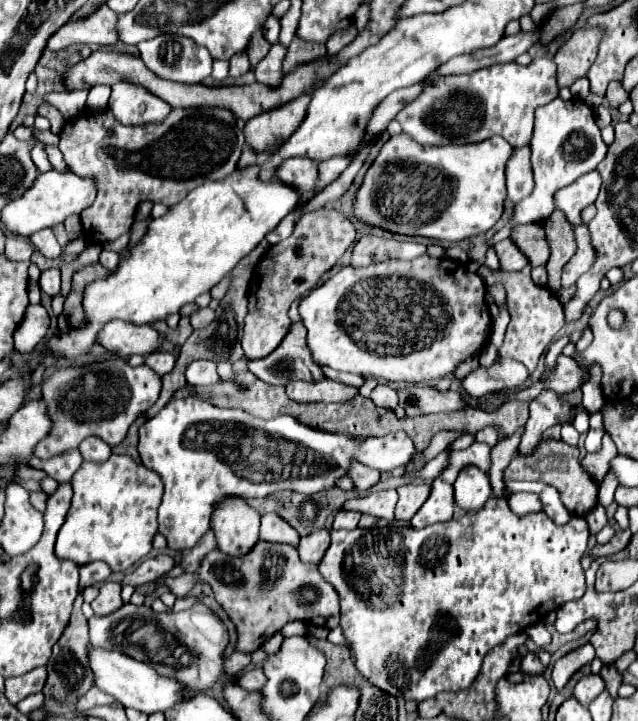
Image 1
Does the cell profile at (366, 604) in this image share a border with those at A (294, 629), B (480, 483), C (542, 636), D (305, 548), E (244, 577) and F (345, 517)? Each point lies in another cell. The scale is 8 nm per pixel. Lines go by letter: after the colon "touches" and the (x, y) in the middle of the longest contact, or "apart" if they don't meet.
A: apart
B: touches (480, 506)
C: touches (534, 624)
D: touches (327, 547)
E: touches (334, 589)
F: touches (344, 529)

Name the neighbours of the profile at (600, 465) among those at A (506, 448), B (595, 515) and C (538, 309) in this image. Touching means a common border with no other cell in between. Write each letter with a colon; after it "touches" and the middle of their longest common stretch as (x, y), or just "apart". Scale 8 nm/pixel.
A: apart
B: apart
C: apart

